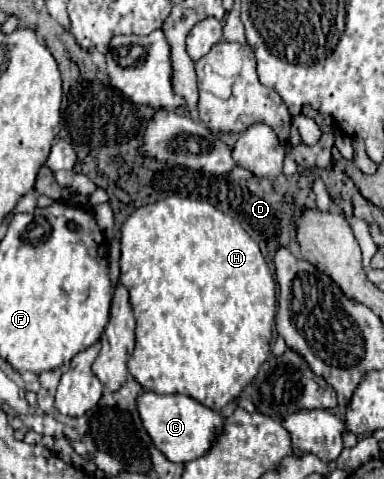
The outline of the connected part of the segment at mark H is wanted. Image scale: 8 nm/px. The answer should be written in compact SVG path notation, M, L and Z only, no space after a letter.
M166 197L164 201L156 201L136 209L126 223L122 225L122 257L120 257L120 283L126 285L130 293L130 303L136 317L136 349L128 359L130 375L144 387L144 391L154 393L182 393L200 401L204 407L212 411L220 411L226 403L234 401L240 391L256 377L260 365L270 355L270 339L272 339L272 323L276 313L276 282L272 279L268 265L258 249L258 245L250 239L250 235L242 229L242 225L220 209L212 207L208 201L190 201L182 197Z

